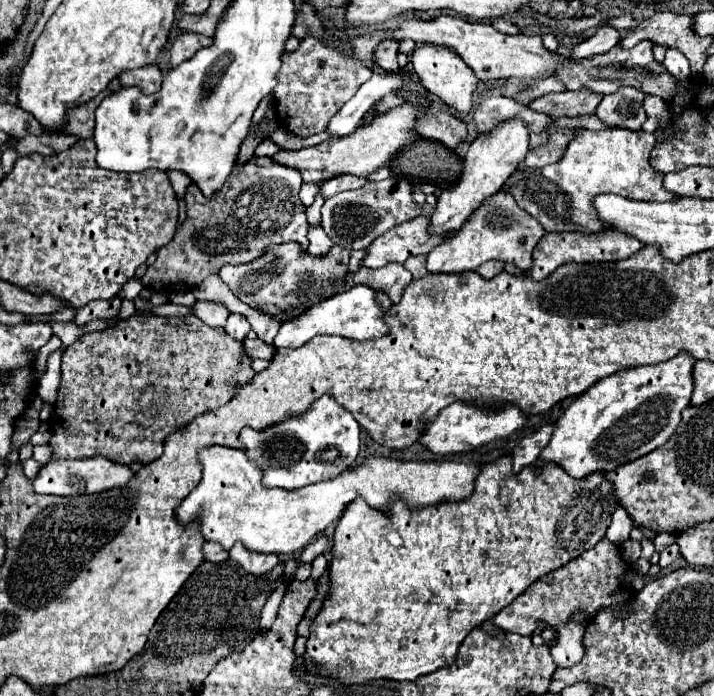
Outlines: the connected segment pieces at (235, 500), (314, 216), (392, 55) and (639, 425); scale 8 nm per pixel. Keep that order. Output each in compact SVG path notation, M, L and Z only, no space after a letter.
M210 445L198 451L198 461L202 465L202 479L200 483L190 491L190 495L178 505L176 509L176 521L184 527L196 523L200 527L200 533L204 535L206 541L220 543L224 551L230 551L234 543L242 543L248 551L256 553L276 553L276 555L290 555L304 545L308 545L312 539L316 539L338 515L340 511L352 503L356 497L364 497L368 505L374 509L386 511L388 501L400 497L412 507L420 505L432 505L436 501L442 501L444 497L454 497L456 499L466 499L472 493L476 473L480 469L480 463L476 459L446 459L440 463L400 463L392 461L386 457L370 457L366 459L360 467L352 471L344 471L338 477L330 481L320 481L316 485L308 485L304 489L268 489L262 485L262 473L246 461L244 453L234 449L234 447L222 447L222 445Z
M318 186L318 193L315 197L315 201L312 204L312 206L310 206L307 211L306 211L306 215L307 215L307 221L308 221L308 225L316 225L316 223L320 223L321 222L321 207L324 204L325 200L323 199L323 197L321 196L321 188L322 186Z
M382 41L380 47L376 49L376 63L384 71L398 71L398 41Z
M682 351L664 363L624 369L598 381L556 421L552 441L544 447L538 465L556 461L568 475L582 479L594 471L612 471L662 447L680 425L682 411L690 405L694 363L696 359Z

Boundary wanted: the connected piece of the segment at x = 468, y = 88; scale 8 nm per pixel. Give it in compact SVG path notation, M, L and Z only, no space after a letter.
M422 45L412 53L412 69L420 77L422 85L438 95L448 107L456 109L456 113L466 115L472 109L472 93L476 89L478 79L474 77L472 69L462 61L458 53L452 53L452 49L436 47L436 45Z

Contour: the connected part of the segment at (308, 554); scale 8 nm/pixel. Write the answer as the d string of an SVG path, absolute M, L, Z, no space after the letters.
M320 535L316 541L312 541L312 543L302 551L300 561L302 561L302 563L312 563L312 559L314 559L316 555L324 553L326 547L328 547L328 537L326 537L326 535Z

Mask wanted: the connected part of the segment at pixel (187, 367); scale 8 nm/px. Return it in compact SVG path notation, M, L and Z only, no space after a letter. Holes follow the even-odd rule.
M132 315L126 319L126 329L110 325L104 331L86 333L62 353L62 381L58 401L50 417L50 461L104 455L124 465L134 461L146 465L160 457L168 435L180 431L198 415L224 405L232 397L234 387L238 383L248 383L252 377L254 371L250 367L250 357L244 353L242 343L228 337L222 327L206 325L196 315L186 319ZM146 387L152 387L154 393L144 393Z

